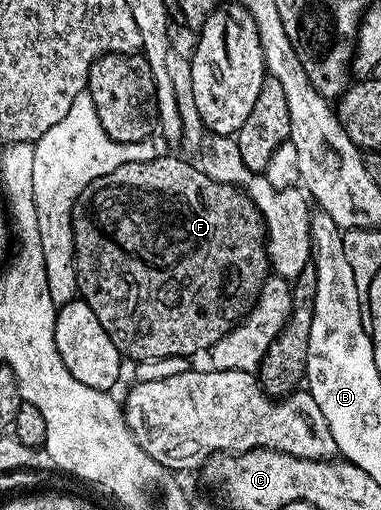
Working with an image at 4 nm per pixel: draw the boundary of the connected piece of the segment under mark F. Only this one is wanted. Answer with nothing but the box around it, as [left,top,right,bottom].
[71,155,267,361]

